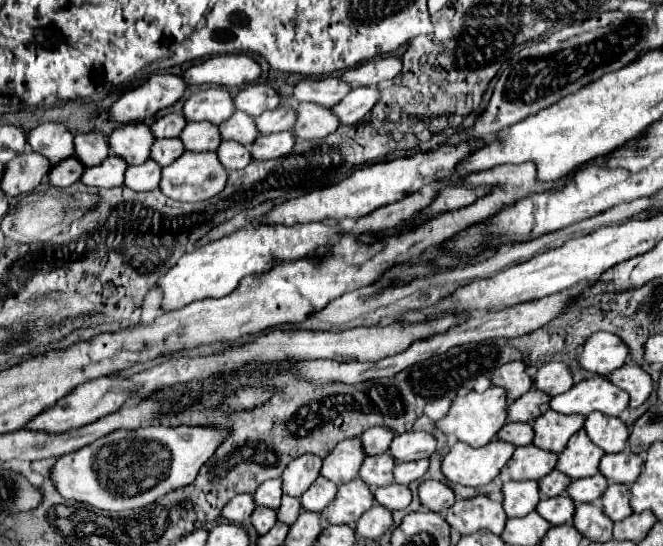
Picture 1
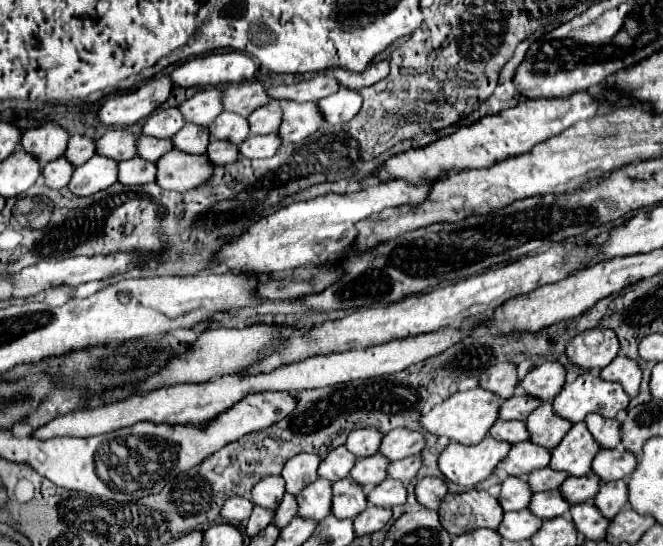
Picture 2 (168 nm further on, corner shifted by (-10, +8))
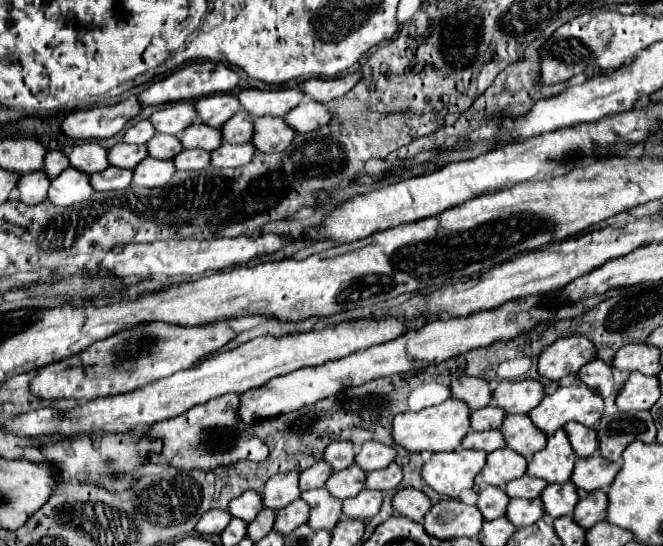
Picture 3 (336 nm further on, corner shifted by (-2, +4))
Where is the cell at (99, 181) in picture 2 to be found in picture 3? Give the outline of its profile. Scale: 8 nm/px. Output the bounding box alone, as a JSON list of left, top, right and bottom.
[48,166,94,206]

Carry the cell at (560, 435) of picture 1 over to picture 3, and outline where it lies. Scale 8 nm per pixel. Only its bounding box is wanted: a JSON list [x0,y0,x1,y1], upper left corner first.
[502,414,548,460]

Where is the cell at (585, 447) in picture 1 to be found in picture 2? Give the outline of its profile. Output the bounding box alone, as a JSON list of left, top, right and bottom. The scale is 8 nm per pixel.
[548,422,600,476]

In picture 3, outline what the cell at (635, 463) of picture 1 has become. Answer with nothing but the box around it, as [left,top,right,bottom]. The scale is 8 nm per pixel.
[572,454,620,492]

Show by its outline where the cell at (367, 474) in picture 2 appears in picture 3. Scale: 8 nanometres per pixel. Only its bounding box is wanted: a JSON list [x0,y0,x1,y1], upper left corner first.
[326,464,366,500]

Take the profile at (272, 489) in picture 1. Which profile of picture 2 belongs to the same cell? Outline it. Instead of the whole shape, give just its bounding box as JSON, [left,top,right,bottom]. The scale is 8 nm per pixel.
[250,476,284,510]

